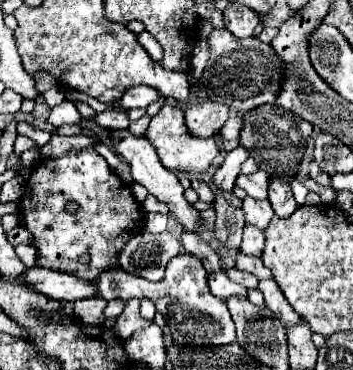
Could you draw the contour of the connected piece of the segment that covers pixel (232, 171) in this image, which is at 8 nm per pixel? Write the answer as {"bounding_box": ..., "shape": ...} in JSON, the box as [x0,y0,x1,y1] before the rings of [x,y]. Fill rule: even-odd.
{"bounding_box":[213,145,249,191],"shape":[[[243,145],[229,151],[227,157],[225,157],[225,163],[213,175],[215,187],[221,187],[223,191],[231,191],[233,185],[235,185],[235,179],[241,173],[241,163],[247,161],[247,157],[249,157],[249,153],[247,153],[247,149]]]}

